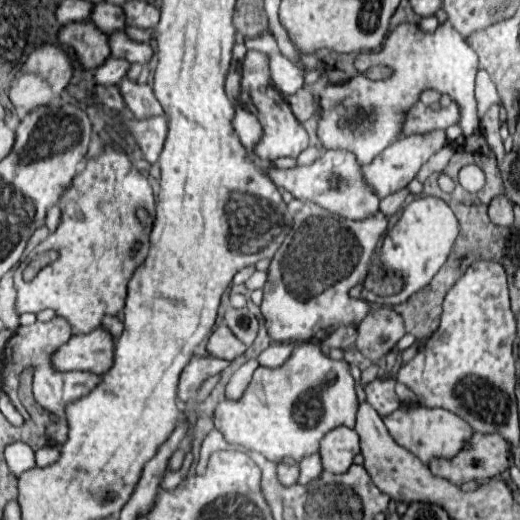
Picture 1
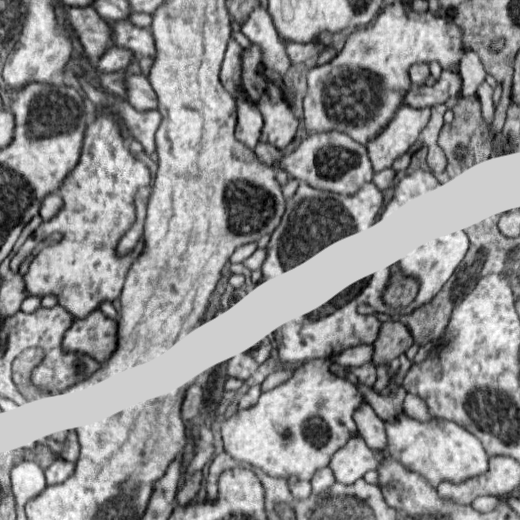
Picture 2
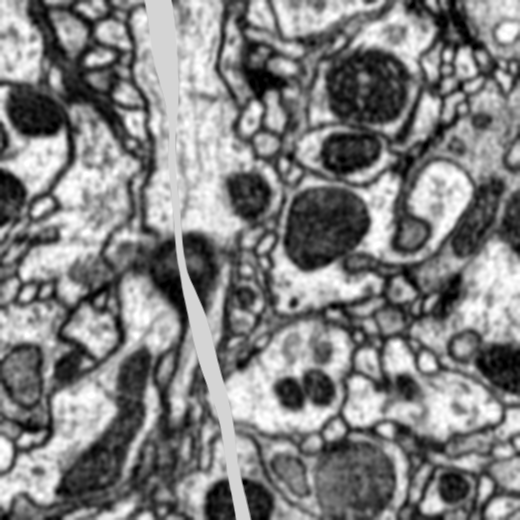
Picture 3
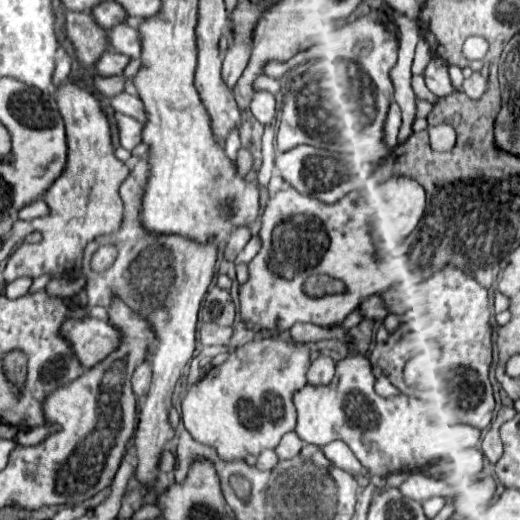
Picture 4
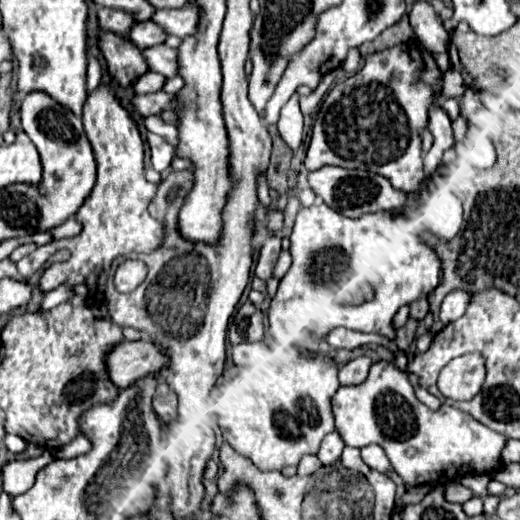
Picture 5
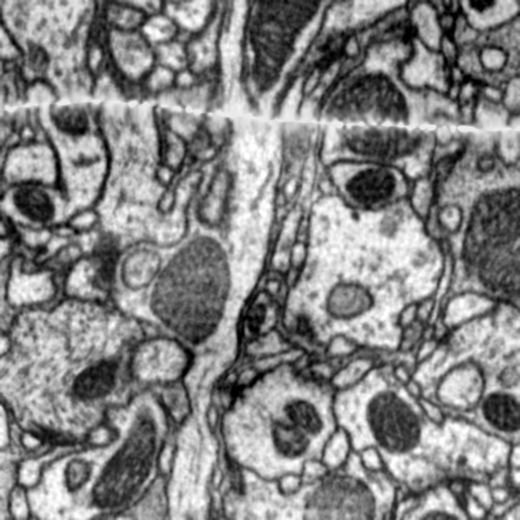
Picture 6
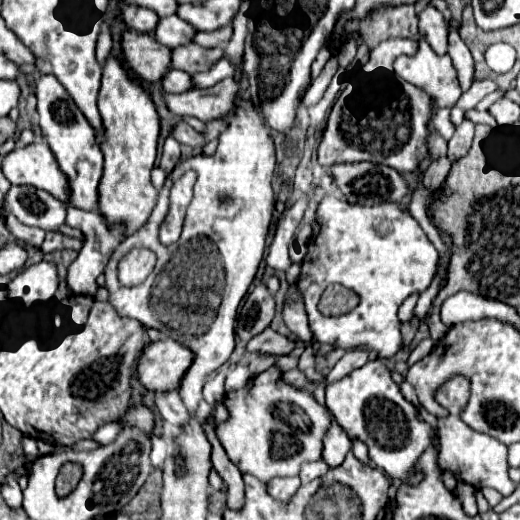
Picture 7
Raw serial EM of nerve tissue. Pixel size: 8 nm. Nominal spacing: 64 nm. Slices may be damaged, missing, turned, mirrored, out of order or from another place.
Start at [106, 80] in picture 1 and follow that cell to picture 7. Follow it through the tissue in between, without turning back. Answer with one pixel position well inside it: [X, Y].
[178, 82]

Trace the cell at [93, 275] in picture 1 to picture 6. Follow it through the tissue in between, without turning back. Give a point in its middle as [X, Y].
[128, 212]

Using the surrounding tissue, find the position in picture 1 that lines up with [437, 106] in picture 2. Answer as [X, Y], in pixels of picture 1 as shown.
[448, 131]

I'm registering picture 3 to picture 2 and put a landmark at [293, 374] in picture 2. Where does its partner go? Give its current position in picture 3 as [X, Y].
[288, 326]

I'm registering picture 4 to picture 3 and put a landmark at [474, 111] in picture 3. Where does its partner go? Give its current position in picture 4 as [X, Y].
[435, 126]

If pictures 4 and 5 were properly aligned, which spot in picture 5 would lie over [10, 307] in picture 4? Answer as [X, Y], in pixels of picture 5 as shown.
[37, 325]

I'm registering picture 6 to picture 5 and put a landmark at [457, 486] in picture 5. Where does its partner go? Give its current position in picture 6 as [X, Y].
[458, 492]

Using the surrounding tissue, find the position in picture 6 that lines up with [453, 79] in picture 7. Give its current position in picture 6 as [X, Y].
[447, 79]

